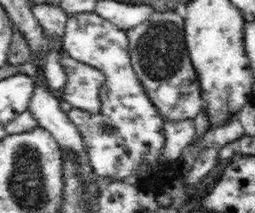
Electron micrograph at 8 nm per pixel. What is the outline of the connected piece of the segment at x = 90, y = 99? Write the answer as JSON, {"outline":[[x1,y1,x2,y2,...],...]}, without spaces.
{"outline":[[67,54,59,60,59,63,67,72,67,83,62,87,61,100,72,104,74,111,80,108,96,114,100,110,98,92,103,85,101,72,74,60]]}

